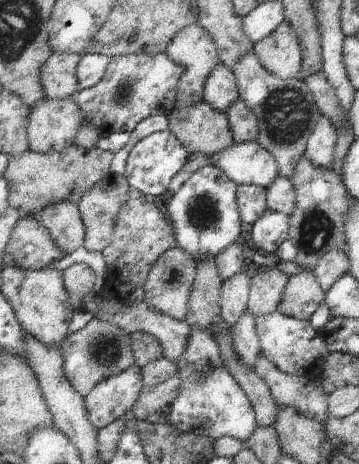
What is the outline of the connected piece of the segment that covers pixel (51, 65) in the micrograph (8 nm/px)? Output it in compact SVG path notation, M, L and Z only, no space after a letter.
M52 51L50 57L39 67L46 98L75 97L79 91L76 72L81 56L80 54Z

